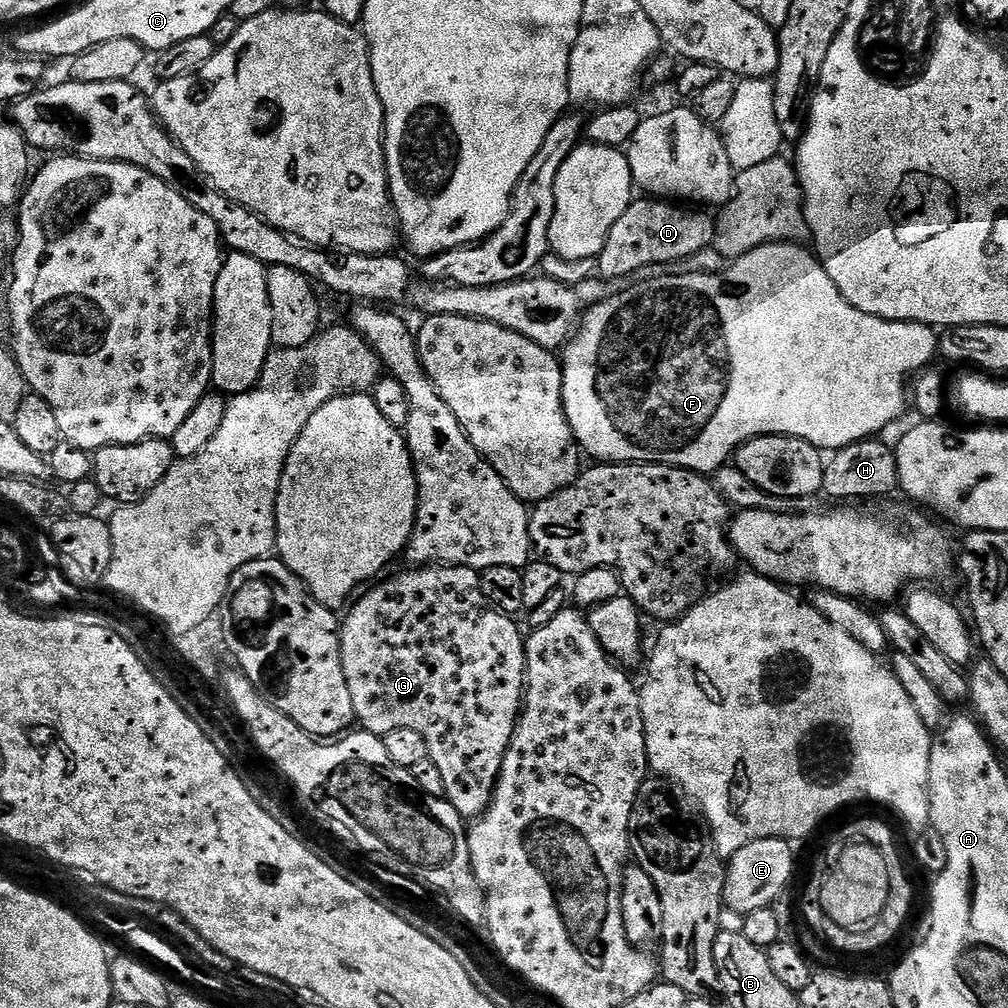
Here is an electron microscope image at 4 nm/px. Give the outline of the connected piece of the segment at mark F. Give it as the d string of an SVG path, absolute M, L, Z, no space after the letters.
M769 243L760 245L751 249L742 257L731 261L727 265L729 267L725 272L680 272L677 276L656 276L653 280L644 280L641 284L632 284L625 292L616 292L613 296L608 296L605 300L600 300L592 309L585 311L578 321L578 327L573 331L569 341L562 349L562 367L564 377L562 378L562 398L564 399L564 413L572 427L572 433L576 436L576 443L580 445L585 453L588 452L596 462L607 462L610 464L672 464L675 468L689 468L692 472L701 474L712 474L717 470L725 467L733 459L734 453L740 445L752 440L756 436L797 436L806 442L810 442L815 448L821 450L835 450L845 448L859 440L866 440L880 434L887 424L892 424L904 412L904 400L906 404L906 384L904 388L904 379L915 377L924 371L933 363L932 359L938 356L938 332L935 327L926 324L916 324L913 320L883 320L874 314L866 314L862 310L858 310L854 306L850 306L850 302L846 302L846 298L842 298L842 294L838 290L838 286L834 286L834 282L826 274L826 270L816 259L811 251L806 250L807 247L801 246L799 243Z

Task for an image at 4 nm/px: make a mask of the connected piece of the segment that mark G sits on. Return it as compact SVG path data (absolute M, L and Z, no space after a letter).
M439 562L423 566L408 566L405 569L405 572L390 577L385 584L377 583L372 586L377 586L377 588L370 589L356 605L353 603L343 613L345 616L342 616L340 657L342 658L342 670L346 674L346 686L350 686L350 702L354 702L355 723L363 731L372 732L381 738L390 734L390 730L418 730L418 734L422 734L422 739L426 742L429 760L434 762L434 766L438 766L442 774L444 799L450 802L450 806L454 806L454 810L458 810L460 816L476 818L483 814L492 800L496 789L496 779L499 778L502 770L504 755L510 746L516 729L516 721L519 720L522 711L526 687L524 683L526 636L525 633L520 633L519 626L512 621L515 619L509 613L493 608L489 604L486 594L480 589L480 572L477 569Z

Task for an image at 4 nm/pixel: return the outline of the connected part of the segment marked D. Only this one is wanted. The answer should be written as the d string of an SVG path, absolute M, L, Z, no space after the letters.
M663 198L633 199L626 214L614 222L606 238L606 246L600 251L599 275L608 280L620 280L639 268L648 268L651 264L672 264L702 251L706 246L708 248L715 238L717 221L704 212L707 211L681 206Z

